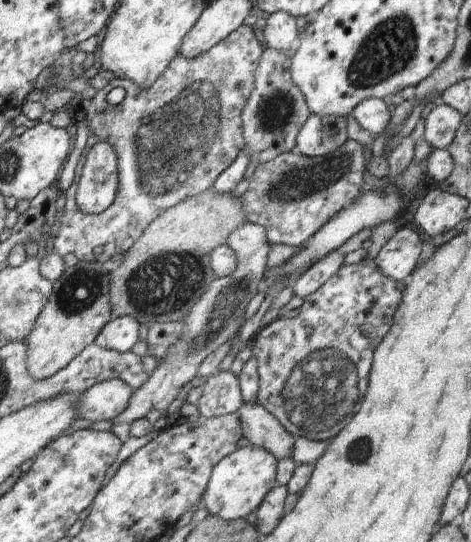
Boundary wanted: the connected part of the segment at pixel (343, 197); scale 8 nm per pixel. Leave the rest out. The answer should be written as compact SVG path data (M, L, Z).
M348 139L334 153L324 156L311 158L293 150L281 153L269 162L258 164L252 177L249 178L247 191L241 196L246 220L264 227L270 244L302 246L318 229L326 225L334 215L350 205L359 195L366 174L363 149L359 142Z

